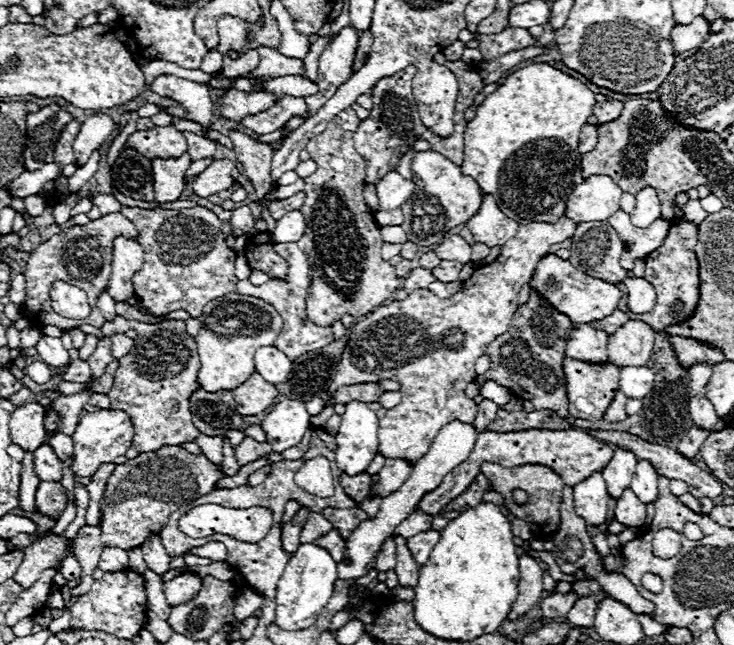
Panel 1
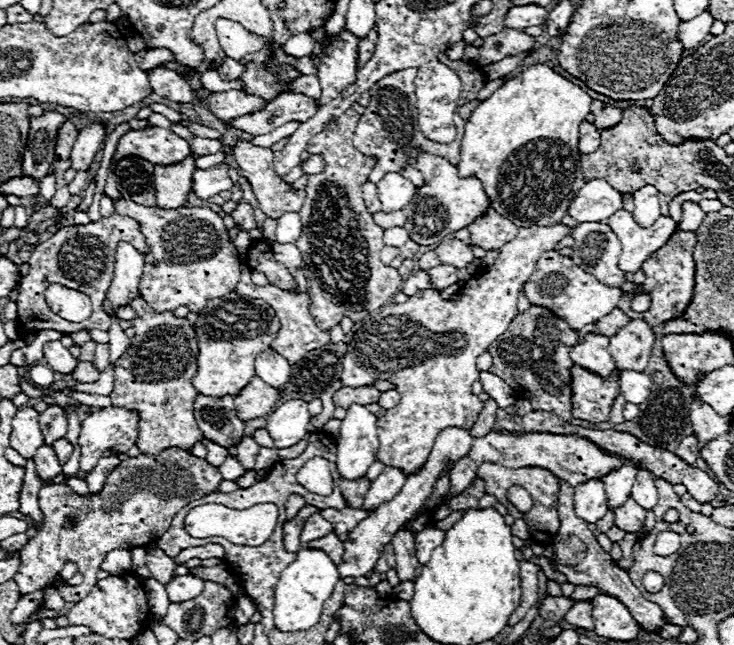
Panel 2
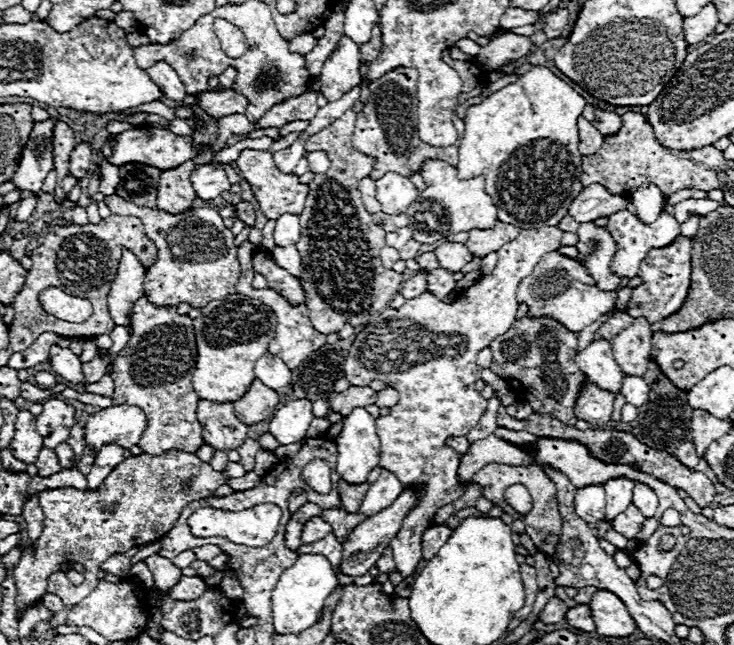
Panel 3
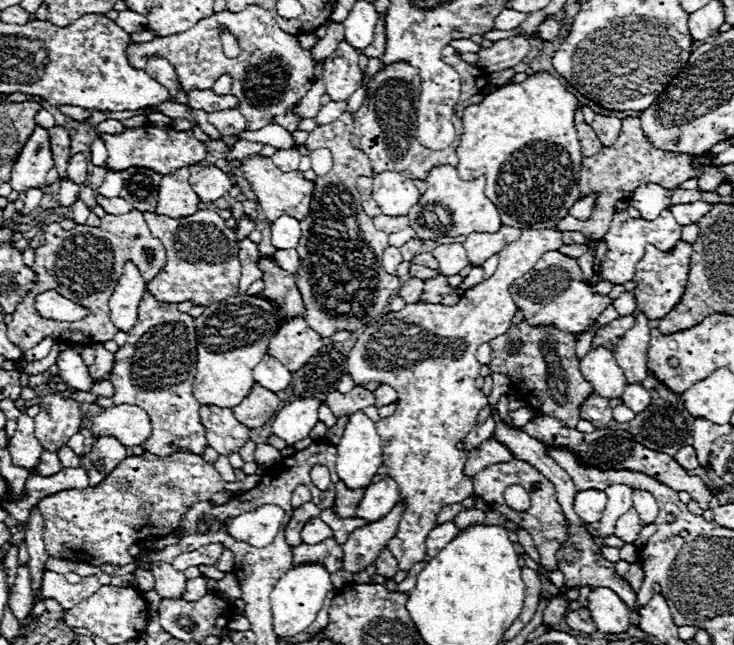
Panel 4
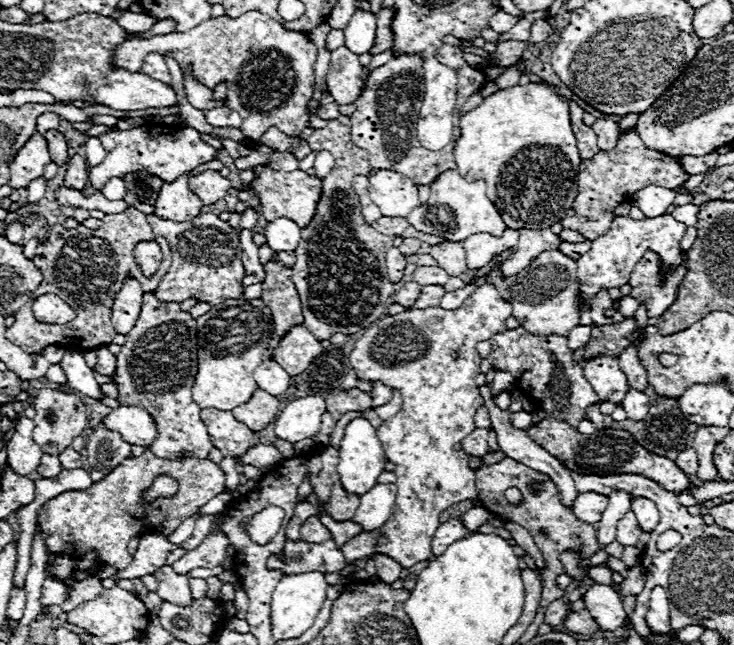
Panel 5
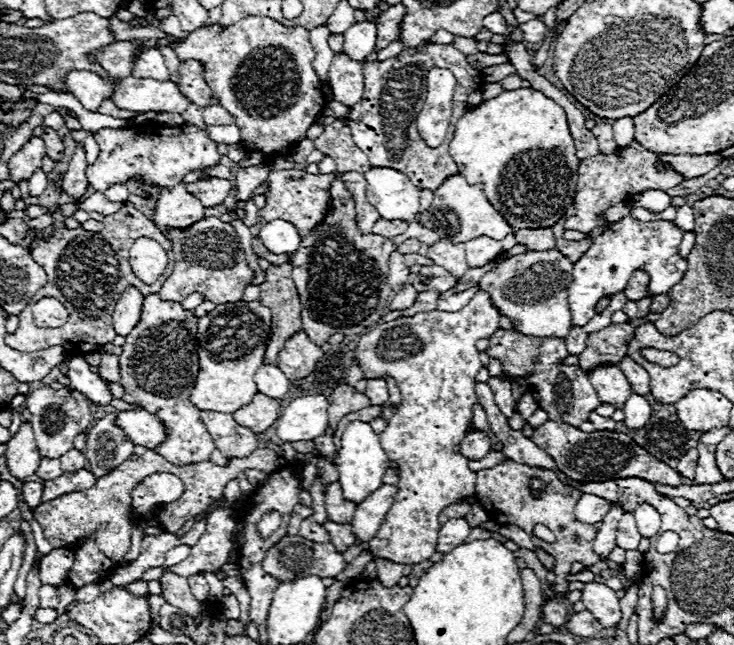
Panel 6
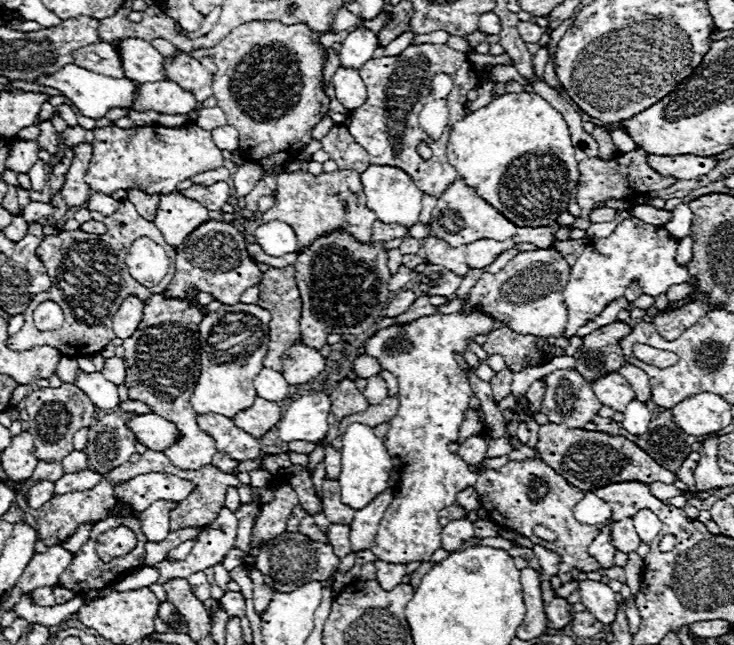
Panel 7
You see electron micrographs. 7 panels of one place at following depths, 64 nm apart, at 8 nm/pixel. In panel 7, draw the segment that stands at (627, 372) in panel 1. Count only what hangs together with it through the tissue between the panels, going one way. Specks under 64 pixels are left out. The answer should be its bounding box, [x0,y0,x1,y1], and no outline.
[620,400,652,436]

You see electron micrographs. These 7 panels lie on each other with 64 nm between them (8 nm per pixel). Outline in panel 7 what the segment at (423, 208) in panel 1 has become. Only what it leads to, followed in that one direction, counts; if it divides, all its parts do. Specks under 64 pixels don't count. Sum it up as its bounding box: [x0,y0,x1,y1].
[430,178,518,248]

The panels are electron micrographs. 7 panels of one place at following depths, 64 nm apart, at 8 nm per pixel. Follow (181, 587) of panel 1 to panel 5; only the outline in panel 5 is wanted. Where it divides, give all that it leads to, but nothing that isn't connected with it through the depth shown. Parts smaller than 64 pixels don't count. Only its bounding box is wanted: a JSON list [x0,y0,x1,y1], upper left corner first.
[190,578,208,600]

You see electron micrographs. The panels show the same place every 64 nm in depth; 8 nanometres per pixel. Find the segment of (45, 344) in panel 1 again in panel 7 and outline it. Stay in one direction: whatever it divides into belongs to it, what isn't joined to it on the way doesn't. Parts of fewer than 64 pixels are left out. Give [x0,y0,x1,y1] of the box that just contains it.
[74,370,120,410]

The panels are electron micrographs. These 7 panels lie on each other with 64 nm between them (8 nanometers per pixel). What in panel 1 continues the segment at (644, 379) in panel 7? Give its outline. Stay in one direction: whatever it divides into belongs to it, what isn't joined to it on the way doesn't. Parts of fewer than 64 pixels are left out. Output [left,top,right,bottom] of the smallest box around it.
[608,320,654,366]

